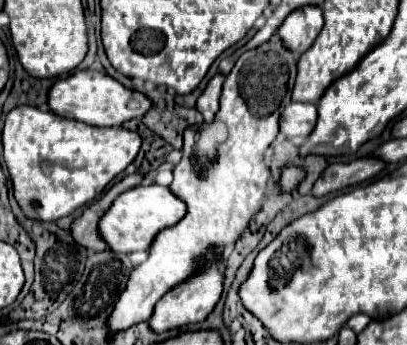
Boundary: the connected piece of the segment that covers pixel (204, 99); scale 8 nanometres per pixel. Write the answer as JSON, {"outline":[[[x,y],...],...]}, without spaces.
{"outline":[[[217,72],[207,88],[203,90],[203,94],[197,98],[197,110],[199,112],[205,112],[205,110],[211,110],[211,112],[217,112],[219,110],[219,96],[221,96],[221,86],[225,82],[225,76],[221,72]]]}

